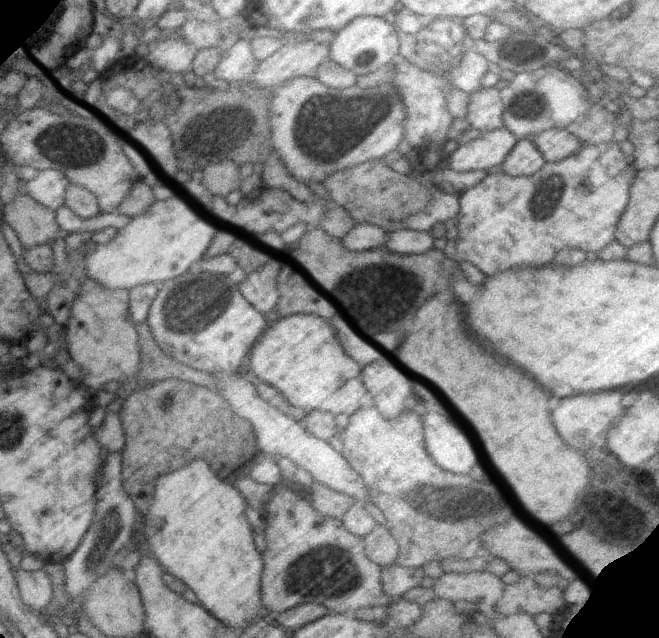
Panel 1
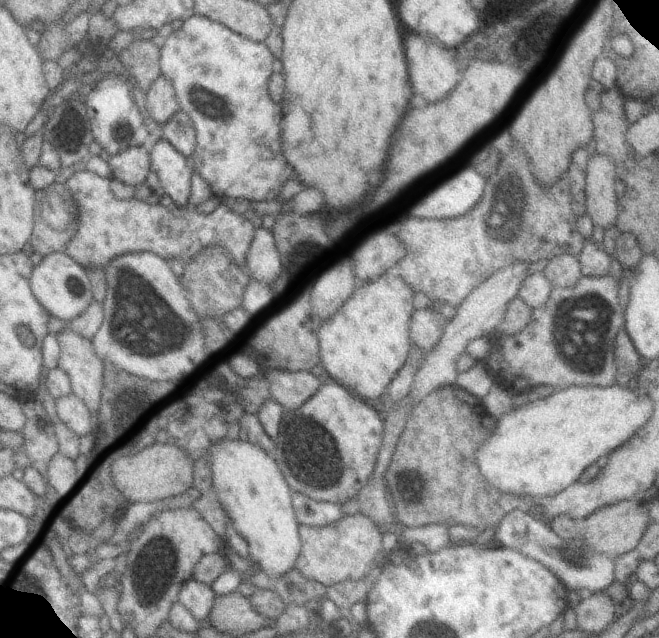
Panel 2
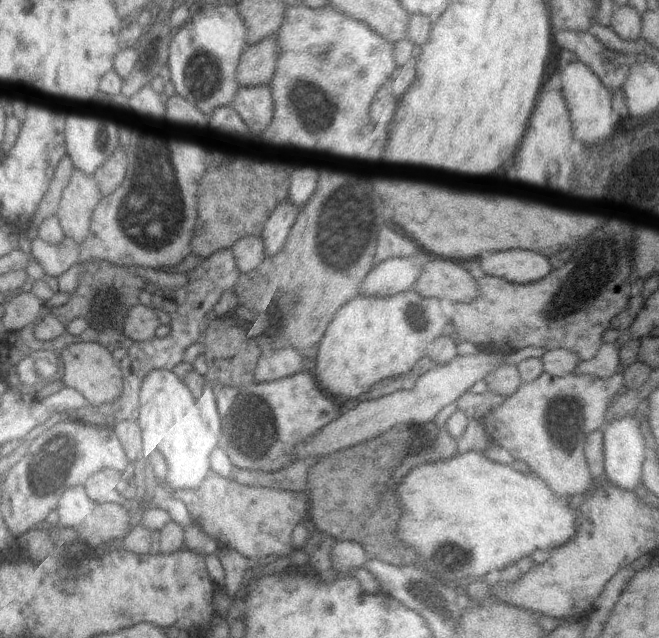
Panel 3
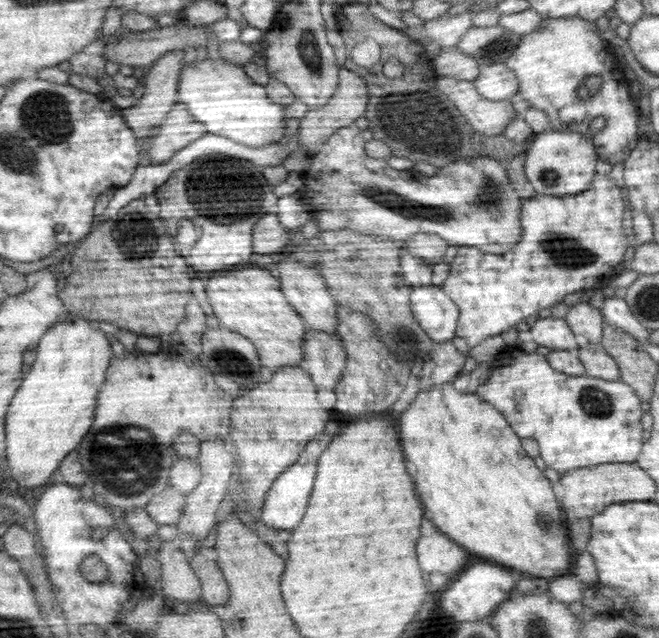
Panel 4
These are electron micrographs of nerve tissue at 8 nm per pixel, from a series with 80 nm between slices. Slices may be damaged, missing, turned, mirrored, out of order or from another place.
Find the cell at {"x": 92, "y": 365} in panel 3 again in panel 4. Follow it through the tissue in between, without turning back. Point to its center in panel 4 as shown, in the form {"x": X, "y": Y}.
{"x": 350, "y": 100}

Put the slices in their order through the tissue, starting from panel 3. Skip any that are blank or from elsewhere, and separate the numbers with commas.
3, 1, 2, 4

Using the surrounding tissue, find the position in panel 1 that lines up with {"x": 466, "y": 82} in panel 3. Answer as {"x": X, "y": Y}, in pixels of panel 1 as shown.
{"x": 591, "y": 317}

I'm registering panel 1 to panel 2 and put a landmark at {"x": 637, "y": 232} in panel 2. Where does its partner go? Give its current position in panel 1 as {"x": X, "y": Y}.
{"x": 424, "y": 621}

